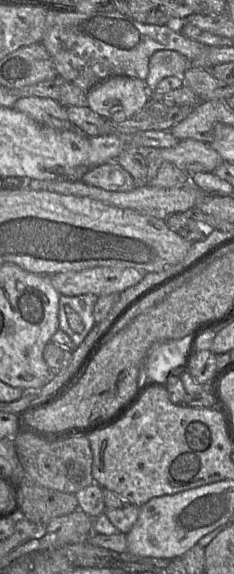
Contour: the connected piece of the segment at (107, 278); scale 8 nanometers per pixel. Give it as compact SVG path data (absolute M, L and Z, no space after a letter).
M94 267L82 271L60 272L50 277L53 287L61 295L120 294L138 284L146 272L131 267Z

